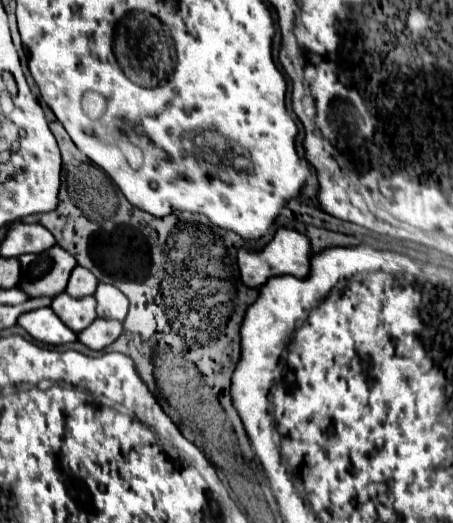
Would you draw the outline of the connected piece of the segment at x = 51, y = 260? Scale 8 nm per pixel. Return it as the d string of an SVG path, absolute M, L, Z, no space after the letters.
M60 246L42 254L24 254L18 260L20 282L16 288L28 294L30 298L36 296L52 298L64 292L70 272L76 266L76 260Z

